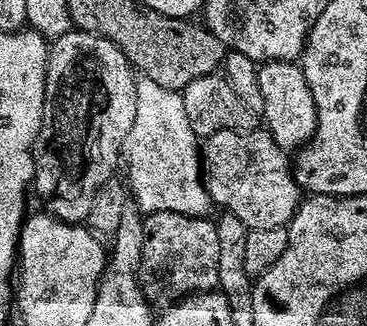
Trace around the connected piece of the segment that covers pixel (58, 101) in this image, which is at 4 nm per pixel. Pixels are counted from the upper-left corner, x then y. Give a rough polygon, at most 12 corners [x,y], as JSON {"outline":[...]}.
{"outline":[[113,41],[50,44],[33,191],[89,217],[120,166],[136,72]]}

